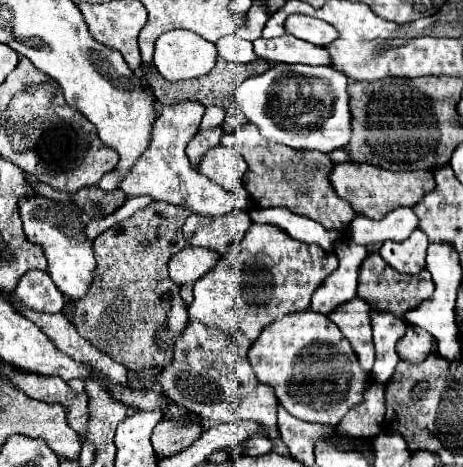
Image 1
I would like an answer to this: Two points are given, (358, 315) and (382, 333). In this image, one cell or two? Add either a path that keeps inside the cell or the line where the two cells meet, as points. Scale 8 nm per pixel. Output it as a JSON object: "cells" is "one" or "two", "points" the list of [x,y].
{"cells":"two","points":[[370,373],[375,363],[375,349],[370,321],[371,305]]}

